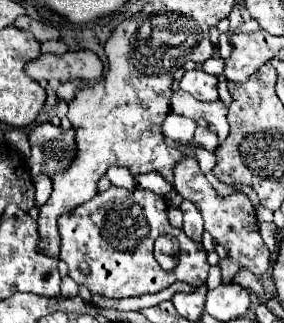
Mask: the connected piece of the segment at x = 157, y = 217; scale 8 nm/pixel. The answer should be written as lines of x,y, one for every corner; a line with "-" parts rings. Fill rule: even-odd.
133,188
121,194
119,200
111,200
109,192
99,192
95,198
77,206
75,210
59,218
61,254
69,266
69,276
77,284
85,284
91,292
109,298
127,298
141,294
157,294
169,288
173,282
185,282
191,286
203,286
209,272
207,250
201,242
185,236
183,230
173,228
167,218
167,202
163,196
153,194
145,188
-
163,236
175,236
181,244
179,264
173,272
159,266
153,256
153,242
-
81,262
89,266
89,274
81,272

